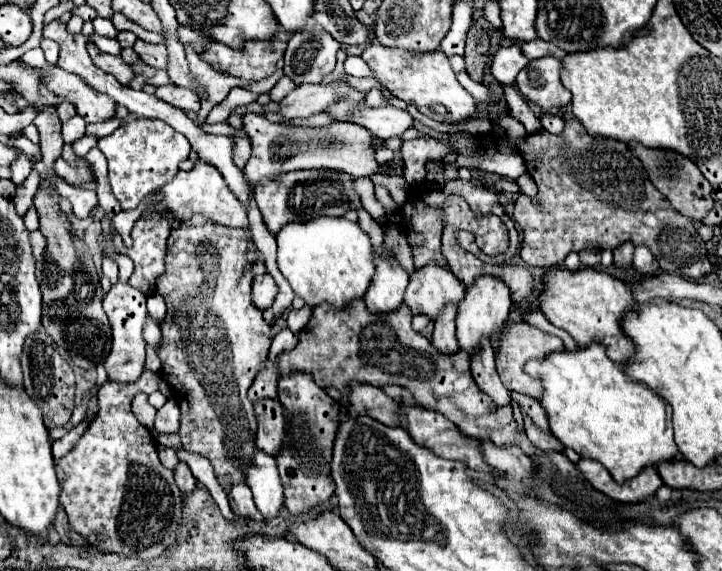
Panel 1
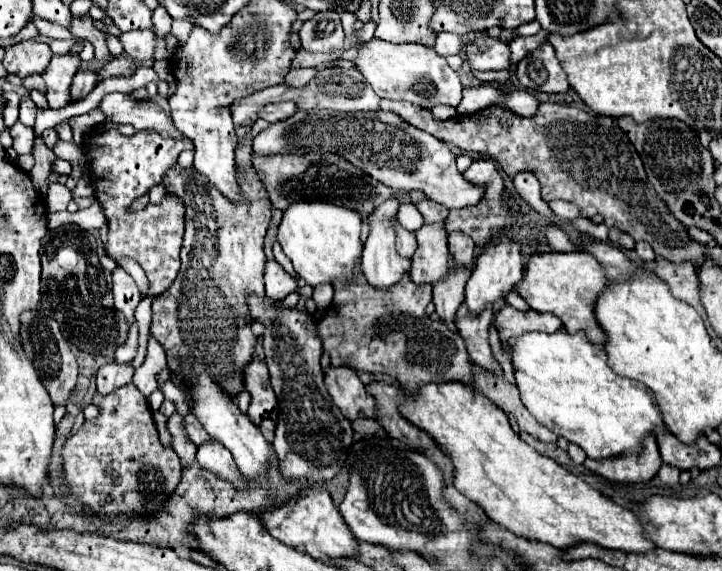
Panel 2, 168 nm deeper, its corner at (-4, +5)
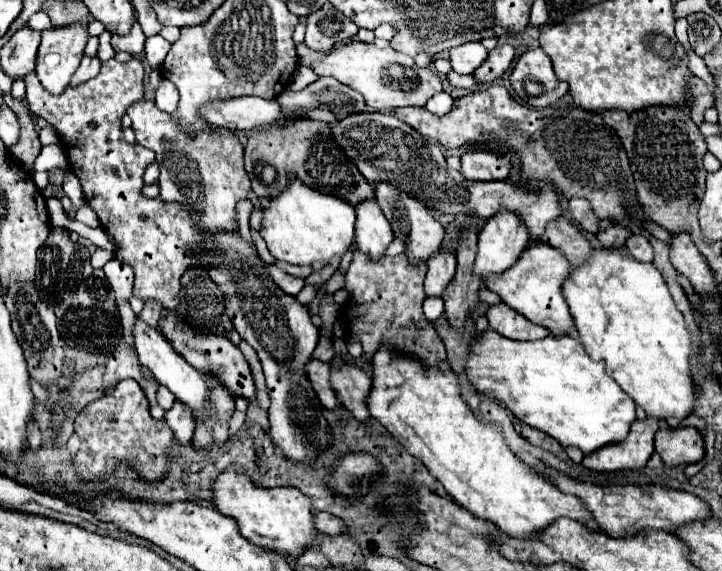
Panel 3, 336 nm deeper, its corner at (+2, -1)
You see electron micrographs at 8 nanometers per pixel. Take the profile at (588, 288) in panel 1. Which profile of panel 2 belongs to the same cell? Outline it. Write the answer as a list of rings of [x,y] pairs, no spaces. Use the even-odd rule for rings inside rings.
[[[547,251],[547,253],[535,253],[529,259],[525,267],[525,275],[515,289],[531,305],[531,309],[539,313],[557,315],[569,333],[585,331],[593,343],[605,345],[607,335],[597,323],[595,303],[609,283],[611,281],[607,279],[605,269],[593,255],[585,251],[573,251],[573,253]]]

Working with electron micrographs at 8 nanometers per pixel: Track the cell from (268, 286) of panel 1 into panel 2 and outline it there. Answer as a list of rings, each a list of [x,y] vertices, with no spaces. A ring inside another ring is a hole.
[[[267,261],[265,265],[265,291],[269,299],[281,301],[289,293],[297,289],[295,279],[277,263],[277,261]]]

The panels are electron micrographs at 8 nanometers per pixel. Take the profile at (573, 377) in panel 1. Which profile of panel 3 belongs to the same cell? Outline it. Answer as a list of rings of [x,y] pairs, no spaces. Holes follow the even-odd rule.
[[[487,327],[481,335],[477,335],[477,339],[469,343],[465,371],[471,387],[477,393],[509,409],[525,425],[531,425],[551,435],[563,447],[575,445],[585,455],[593,453],[595,449],[601,449],[603,445],[617,443],[623,437],[627,437],[629,425],[635,421],[633,399],[617,385],[613,377],[605,373],[603,361],[593,361],[585,353],[581,343],[571,335],[555,337],[553,333],[549,333],[545,339],[539,341],[515,341],[515,339],[505,339],[503,335]]]

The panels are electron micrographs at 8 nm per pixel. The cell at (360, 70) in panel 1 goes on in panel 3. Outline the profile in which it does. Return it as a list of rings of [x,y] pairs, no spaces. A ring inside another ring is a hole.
[[[298,66],[293,73],[287,88],[292,91],[301,91],[319,78],[314,71],[306,66]]]

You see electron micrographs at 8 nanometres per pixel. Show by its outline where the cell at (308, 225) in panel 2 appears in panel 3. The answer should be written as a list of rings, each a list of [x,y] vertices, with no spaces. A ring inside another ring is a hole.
[[[295,179],[277,197],[269,201],[267,209],[263,209],[259,233],[275,259],[293,265],[313,265],[313,263],[329,263],[333,255],[347,253],[349,245],[353,243],[353,231],[355,231],[355,209],[347,201],[335,195],[319,193],[307,187],[303,181]]]

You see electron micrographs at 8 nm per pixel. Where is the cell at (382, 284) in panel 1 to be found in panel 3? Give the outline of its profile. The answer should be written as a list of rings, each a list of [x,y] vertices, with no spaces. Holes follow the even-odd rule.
[[[367,199],[355,207],[357,223],[355,223],[355,241],[359,251],[379,259],[383,251],[393,241],[391,225],[387,223],[383,211],[379,209],[375,199]]]

